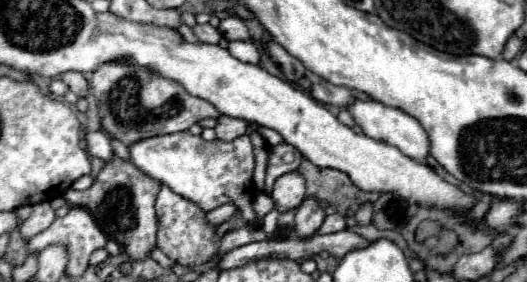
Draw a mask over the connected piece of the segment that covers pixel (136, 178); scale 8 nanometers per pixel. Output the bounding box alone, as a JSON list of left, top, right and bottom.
[64,158,162,260]

